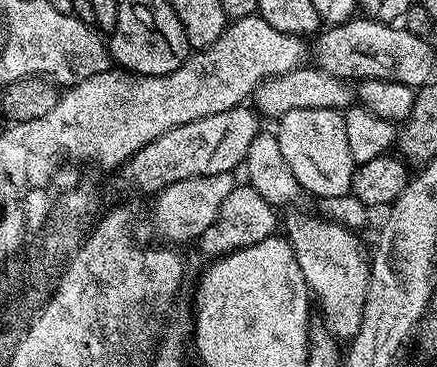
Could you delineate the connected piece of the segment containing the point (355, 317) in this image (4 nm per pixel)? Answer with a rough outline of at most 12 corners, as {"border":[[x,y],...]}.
{"border":[[319,216],[286,237],[328,333],[362,322],[370,260],[345,226]]}

